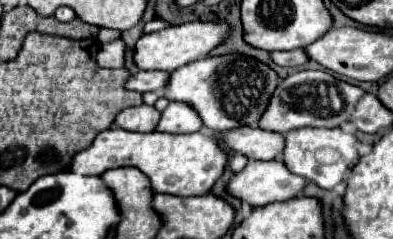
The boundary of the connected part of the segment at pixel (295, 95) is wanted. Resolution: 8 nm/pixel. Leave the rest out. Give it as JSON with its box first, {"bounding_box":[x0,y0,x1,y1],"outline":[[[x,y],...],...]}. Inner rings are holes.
{"bounding_box":[259,70,365,134],"outline":[[[299,70],[283,80],[279,80],[279,86],[275,88],[275,94],[271,94],[271,102],[267,106],[267,110],[263,112],[263,118],[259,120],[259,128],[261,130],[269,130],[269,132],[279,132],[285,134],[289,130],[295,128],[303,128],[303,126],[325,126],[325,128],[333,128],[333,126],[341,126],[343,122],[349,120],[349,116],[355,110],[357,100],[363,96],[365,92],[357,86],[351,86],[343,80],[337,80],[335,76],[327,74],[325,70]],[[329,86],[337,86],[339,96],[343,100],[343,108],[335,114],[329,110],[329,98],[327,98],[327,90]]]}

